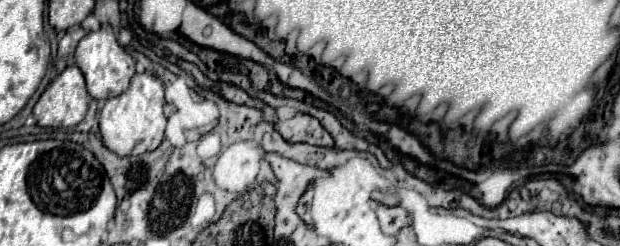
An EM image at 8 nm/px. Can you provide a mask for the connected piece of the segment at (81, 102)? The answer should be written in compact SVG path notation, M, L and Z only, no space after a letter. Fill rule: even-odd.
M72 64L42 92L32 114L36 116L38 126L68 128L82 122L88 102L90 96L84 84L84 74L76 64Z

